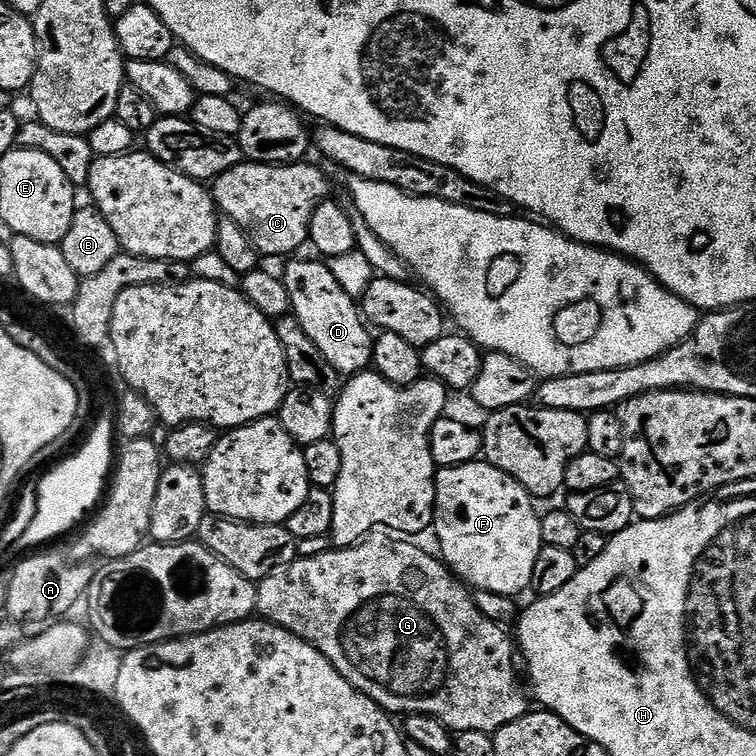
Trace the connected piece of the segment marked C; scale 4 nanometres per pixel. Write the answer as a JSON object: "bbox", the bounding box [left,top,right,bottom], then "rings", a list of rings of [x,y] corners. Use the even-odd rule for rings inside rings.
{"bbox":[210,162,328,257],"rings":[[[241,162],[226,170],[211,181],[210,191],[216,207],[227,219],[248,233],[248,238],[255,246],[257,253],[264,256],[291,257],[303,244],[309,243],[308,226],[316,207],[324,203],[328,192],[328,180],[309,162],[299,164],[253,164]]]}

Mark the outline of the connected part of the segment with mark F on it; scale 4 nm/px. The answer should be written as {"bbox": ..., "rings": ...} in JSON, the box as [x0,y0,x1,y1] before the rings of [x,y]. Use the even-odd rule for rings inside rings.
{"bbox":[432,459,545,598],"rings":[[[483,459],[439,469],[436,474],[436,505],[432,511],[434,533],[440,543],[439,555],[469,589],[513,598],[519,597],[519,592],[527,593],[532,587],[534,562],[538,562],[538,554],[545,545],[540,516],[532,504],[535,504],[533,497],[519,482]]]}

